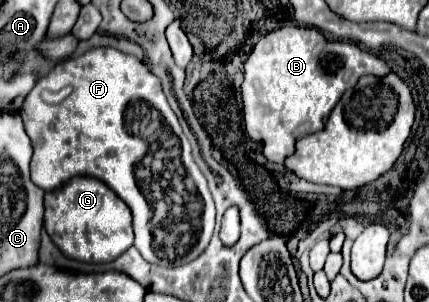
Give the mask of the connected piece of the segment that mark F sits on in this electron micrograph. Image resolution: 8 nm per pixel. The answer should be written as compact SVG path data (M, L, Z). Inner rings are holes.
M94 48L88 50L82 56L66 58L58 62L46 76L42 76L36 86L30 90L30 94L24 100L24 106L20 110L20 116L24 120L26 132L32 140L34 156L30 162L30 172L32 172L32 182L40 186L44 192L52 192L62 188L66 180L74 176L94 176L96 180L102 180L112 188L132 210L134 216L134 246L142 254L144 260L152 264L160 264L162 260L154 254L152 250L152 226L150 226L150 206L146 198L142 196L136 180L134 180L134 166L144 158L148 152L148 144L138 138L138 128L142 110L134 110L136 102L146 102L154 110L158 110L164 118L164 122L170 126L170 130L178 136L180 140L180 150L182 150L182 164L186 166L188 176L192 178L198 196L204 202L204 212L202 212L202 230L198 234L198 242L194 246L194 256L190 260L198 258L204 248L208 246L212 232L214 232L214 200L210 196L208 184L204 174L198 170L198 166L192 160L190 154L190 144L186 136L180 130L178 118L172 112L170 104L166 102L166 96L162 92L160 80L142 64L142 60L122 54L116 48ZM62 86L72 86L72 94L62 102L62 104L46 104L40 94L42 90L54 90L58 92ZM132 106L132 116L126 118L124 126L124 114Z

